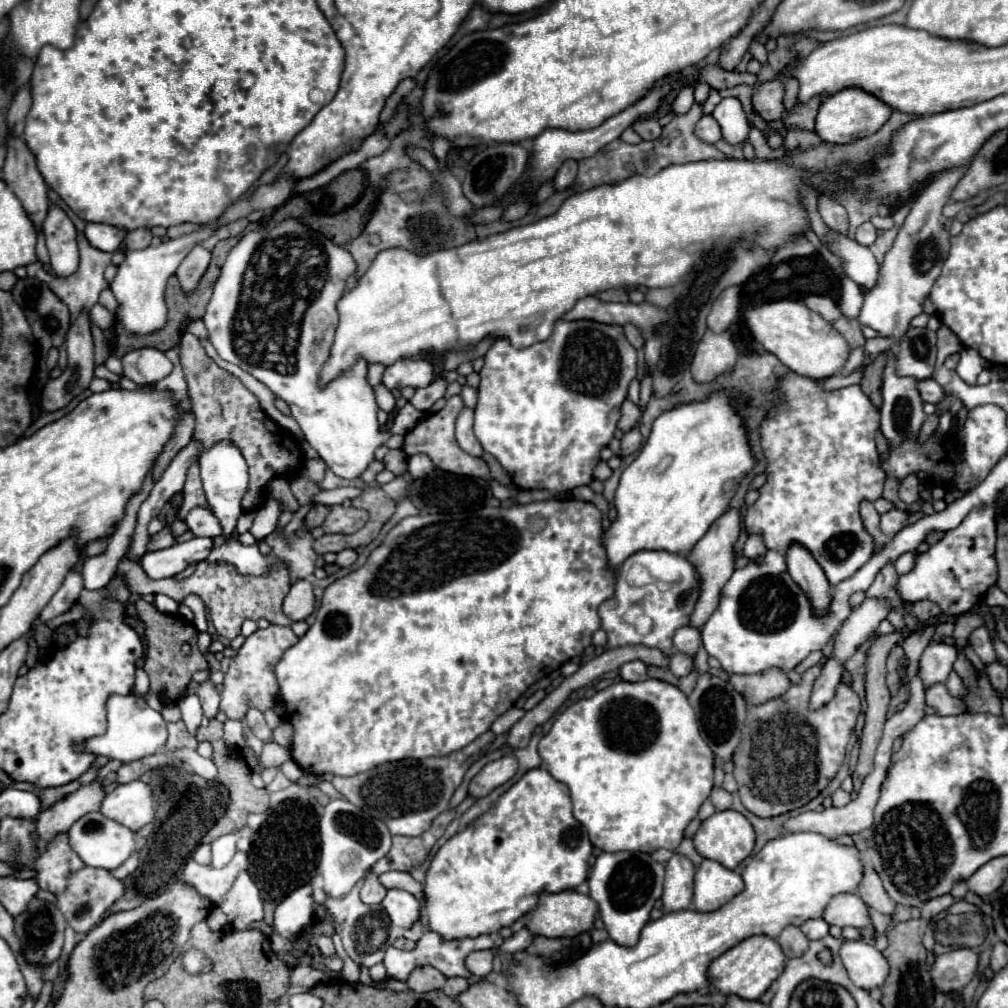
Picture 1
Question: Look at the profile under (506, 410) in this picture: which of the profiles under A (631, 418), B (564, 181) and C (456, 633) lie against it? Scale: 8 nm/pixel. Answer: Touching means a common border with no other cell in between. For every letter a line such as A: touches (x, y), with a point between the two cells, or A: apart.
A: touches (619, 417)
B: apart
C: touches (562, 500)

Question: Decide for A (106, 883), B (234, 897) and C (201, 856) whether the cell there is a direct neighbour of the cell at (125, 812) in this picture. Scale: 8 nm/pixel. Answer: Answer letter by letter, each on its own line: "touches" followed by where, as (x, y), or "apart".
A: apart
B: apart
C: apart

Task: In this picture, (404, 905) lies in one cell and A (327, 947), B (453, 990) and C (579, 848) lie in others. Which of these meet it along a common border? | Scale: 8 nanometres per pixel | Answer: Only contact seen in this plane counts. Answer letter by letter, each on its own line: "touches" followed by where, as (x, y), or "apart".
A: apart
B: apart
C: touches (419, 912)

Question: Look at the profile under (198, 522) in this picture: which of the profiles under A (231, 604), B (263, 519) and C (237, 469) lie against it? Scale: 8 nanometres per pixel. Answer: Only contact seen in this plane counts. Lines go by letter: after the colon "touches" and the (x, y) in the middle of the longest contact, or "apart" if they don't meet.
A: apart
B: apart
C: touches (217, 519)

